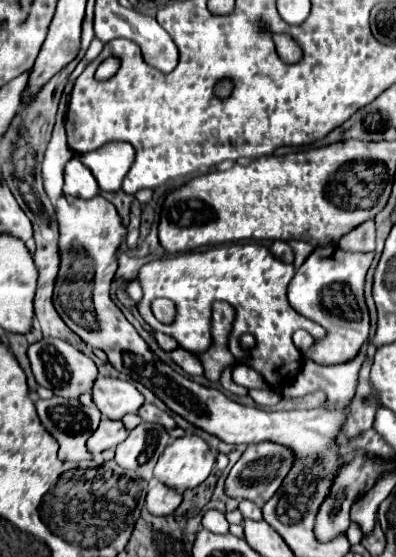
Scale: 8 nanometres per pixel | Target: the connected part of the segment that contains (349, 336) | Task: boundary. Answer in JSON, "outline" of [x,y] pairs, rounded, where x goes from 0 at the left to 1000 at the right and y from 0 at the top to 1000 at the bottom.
{"outline":[[[798,443],[793,454],[747,487],[727,512],[732,548],[768,569],[808,580],[828,601],[798,612],[773,641],[808,655],[854,655],[889,648],[929,612],[934,558],[919,537],[919,504],[944,454],[884,454],[854,443]]]}

